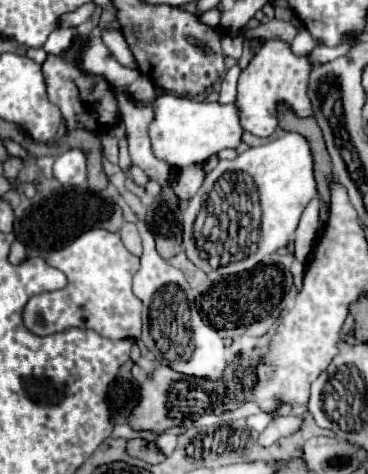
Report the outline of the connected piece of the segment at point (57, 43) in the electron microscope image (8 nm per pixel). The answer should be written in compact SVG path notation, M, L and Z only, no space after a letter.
M55 28L49 34L43 50L47 54L61 54L61 52L65 52L65 48L71 48L71 44L73 44L73 40L75 40L77 34L79 32L73 30L73 28Z

